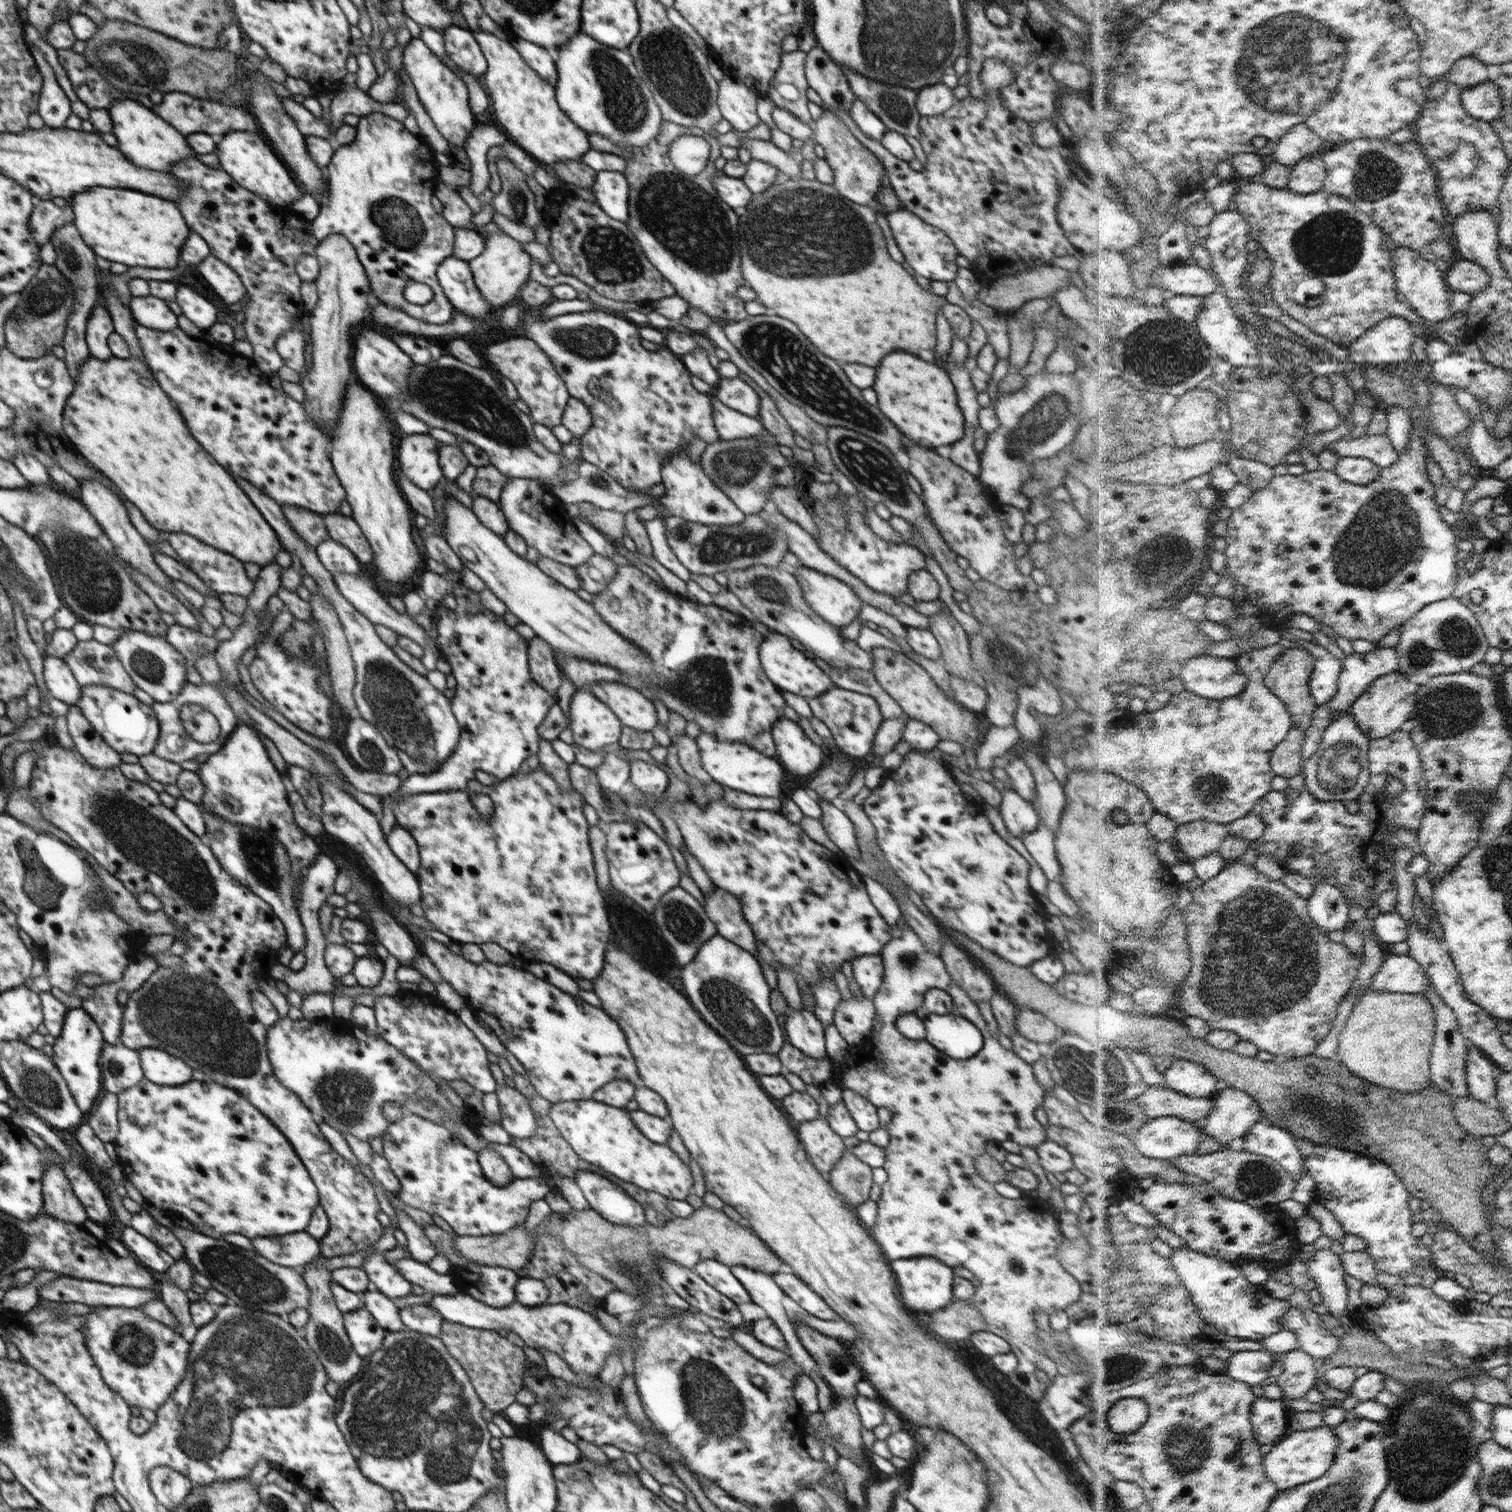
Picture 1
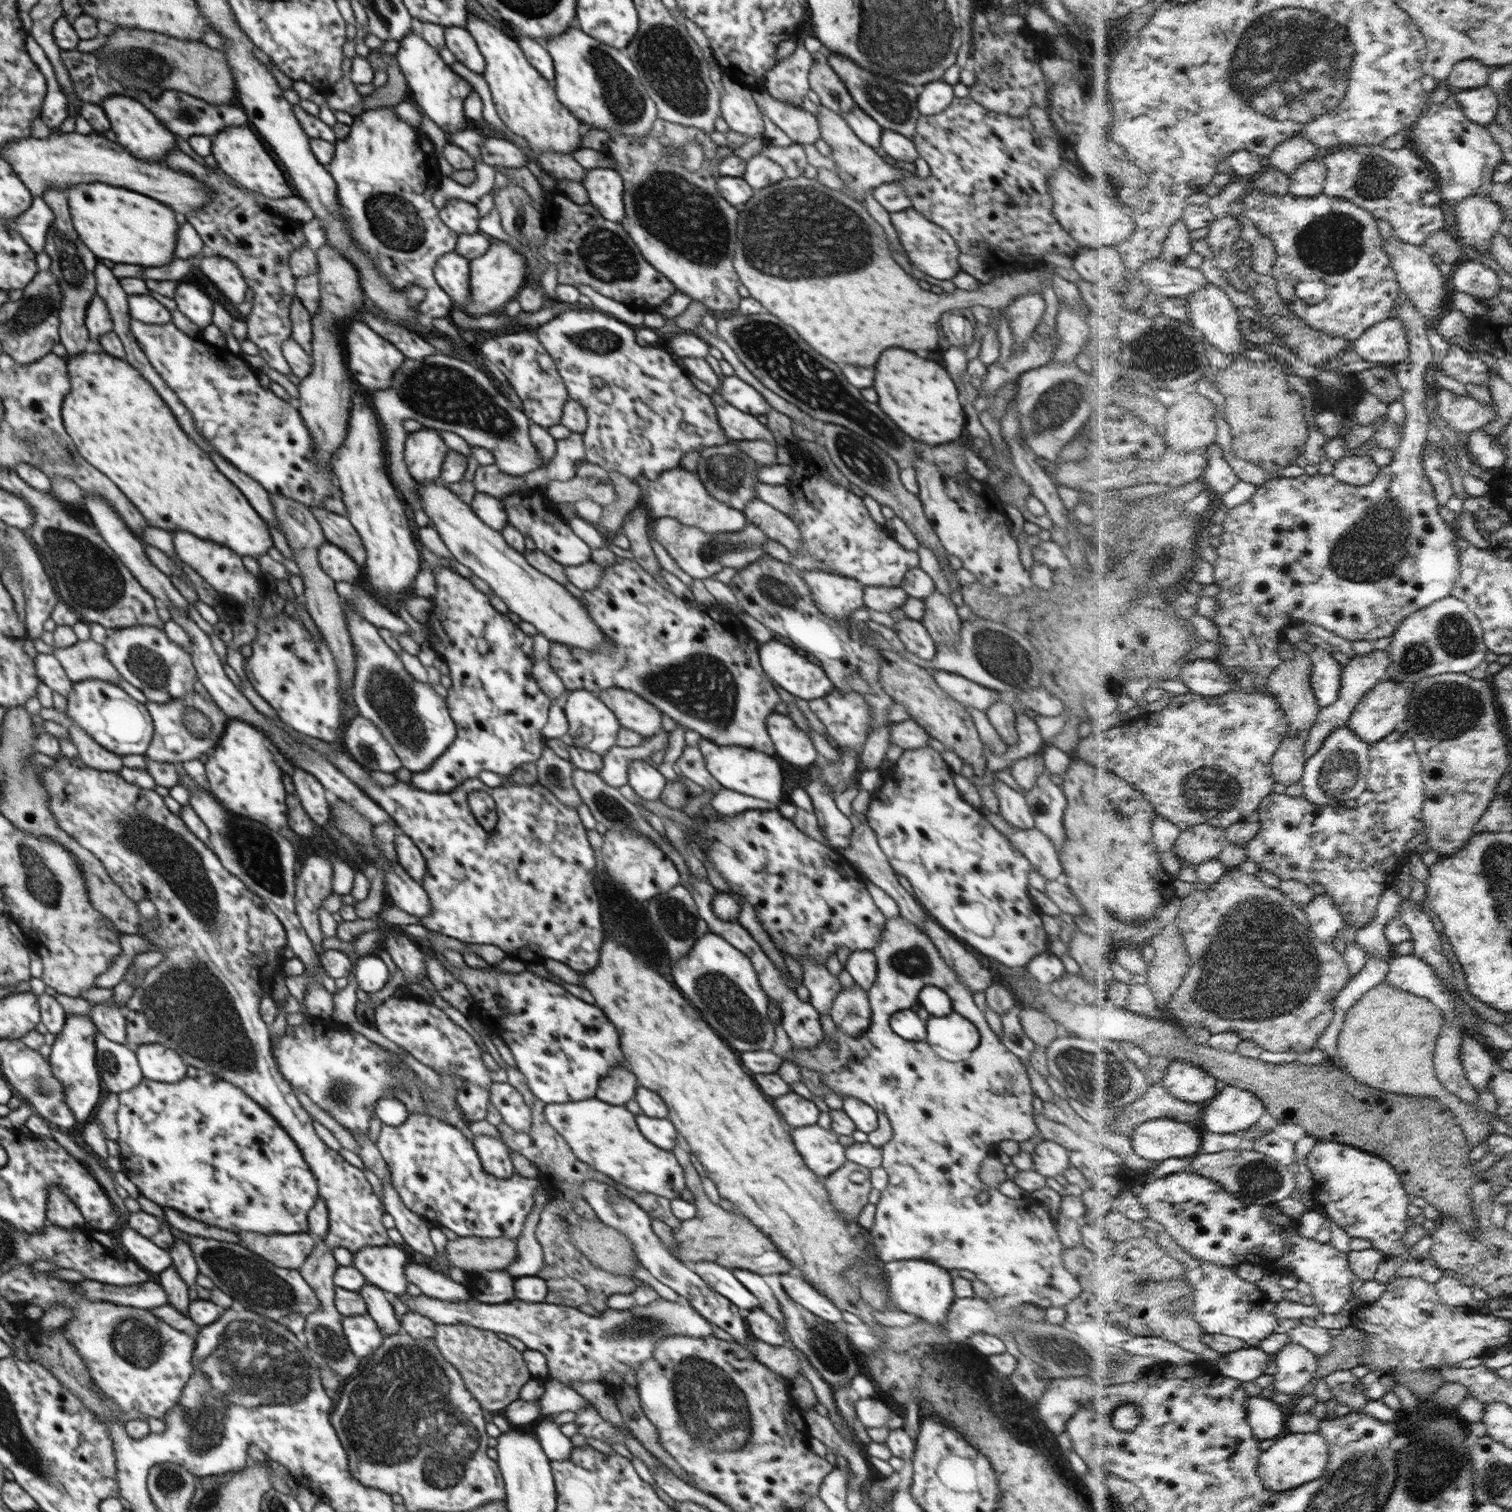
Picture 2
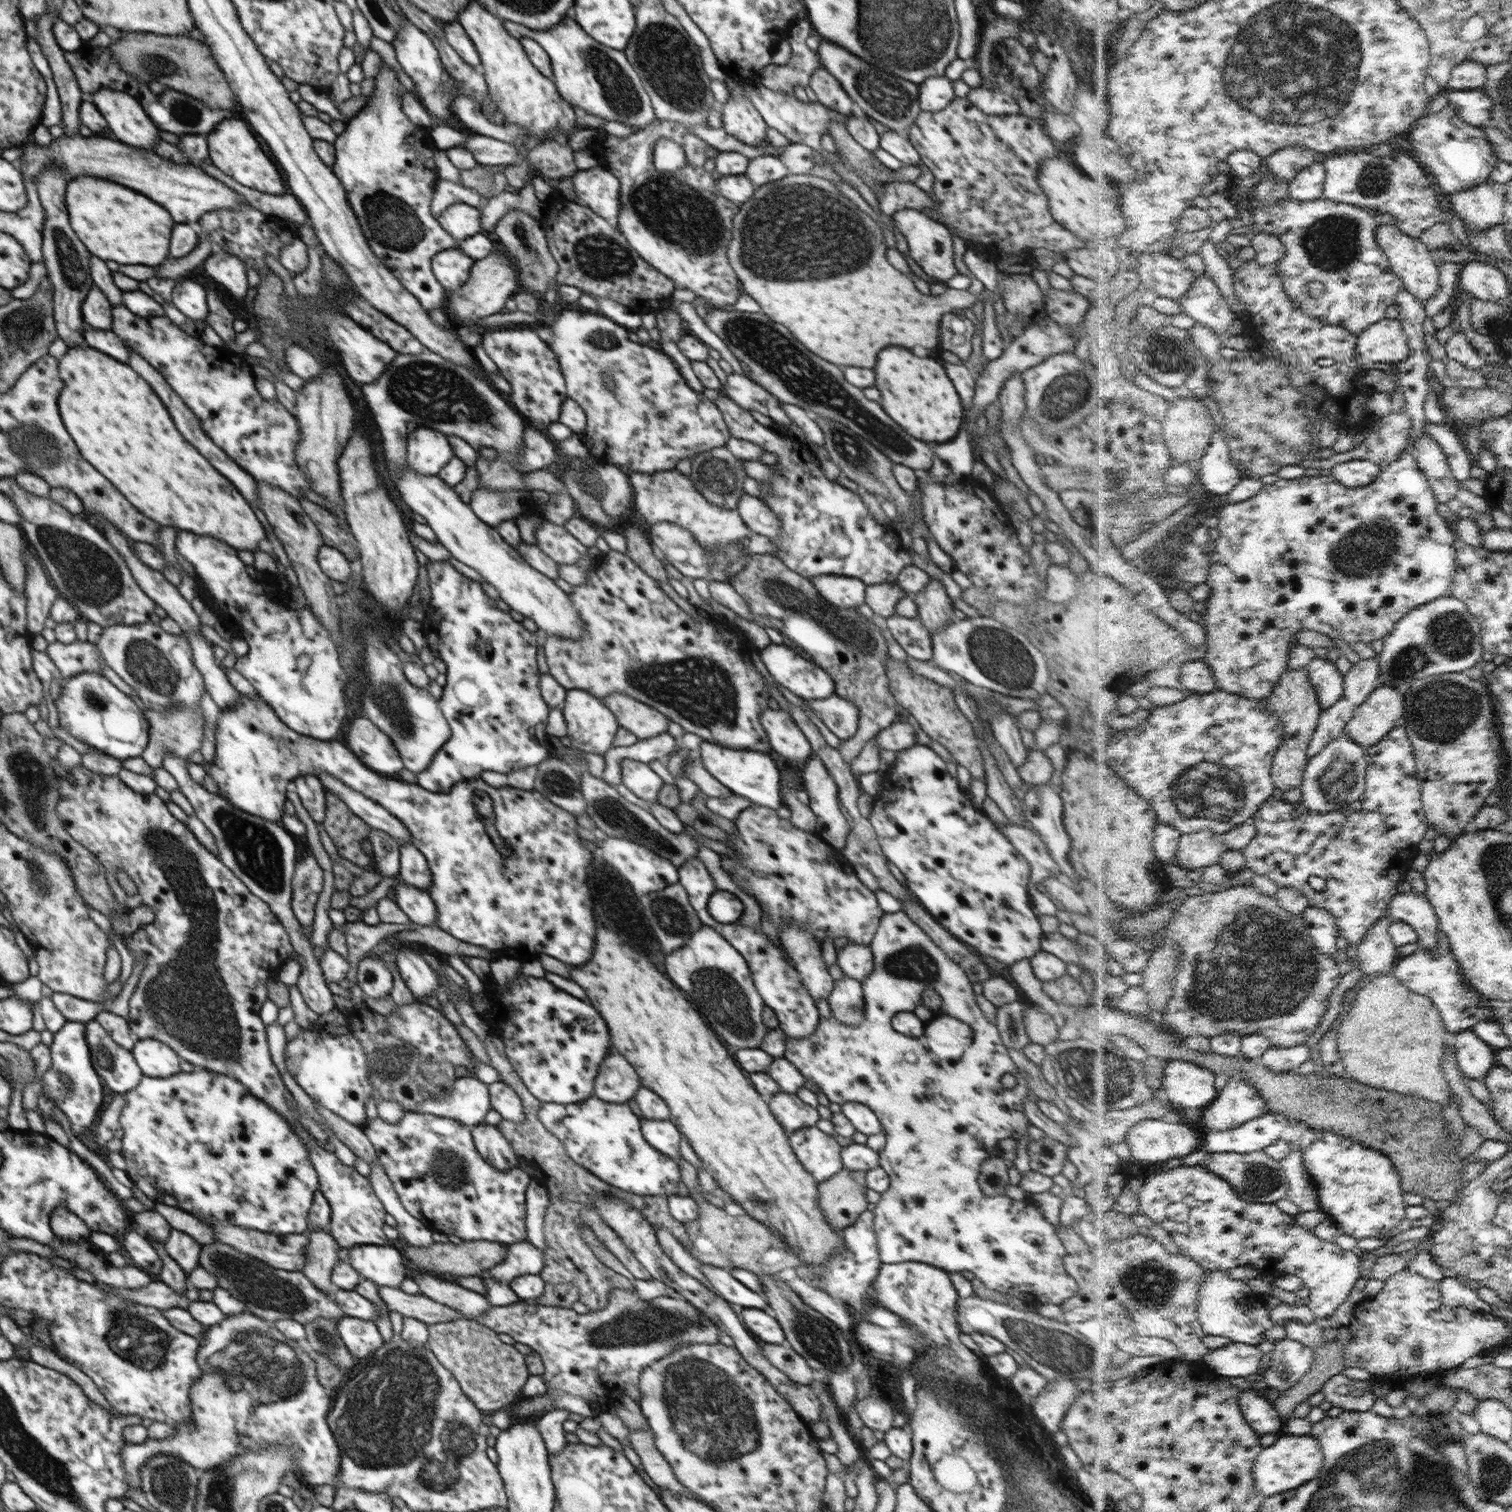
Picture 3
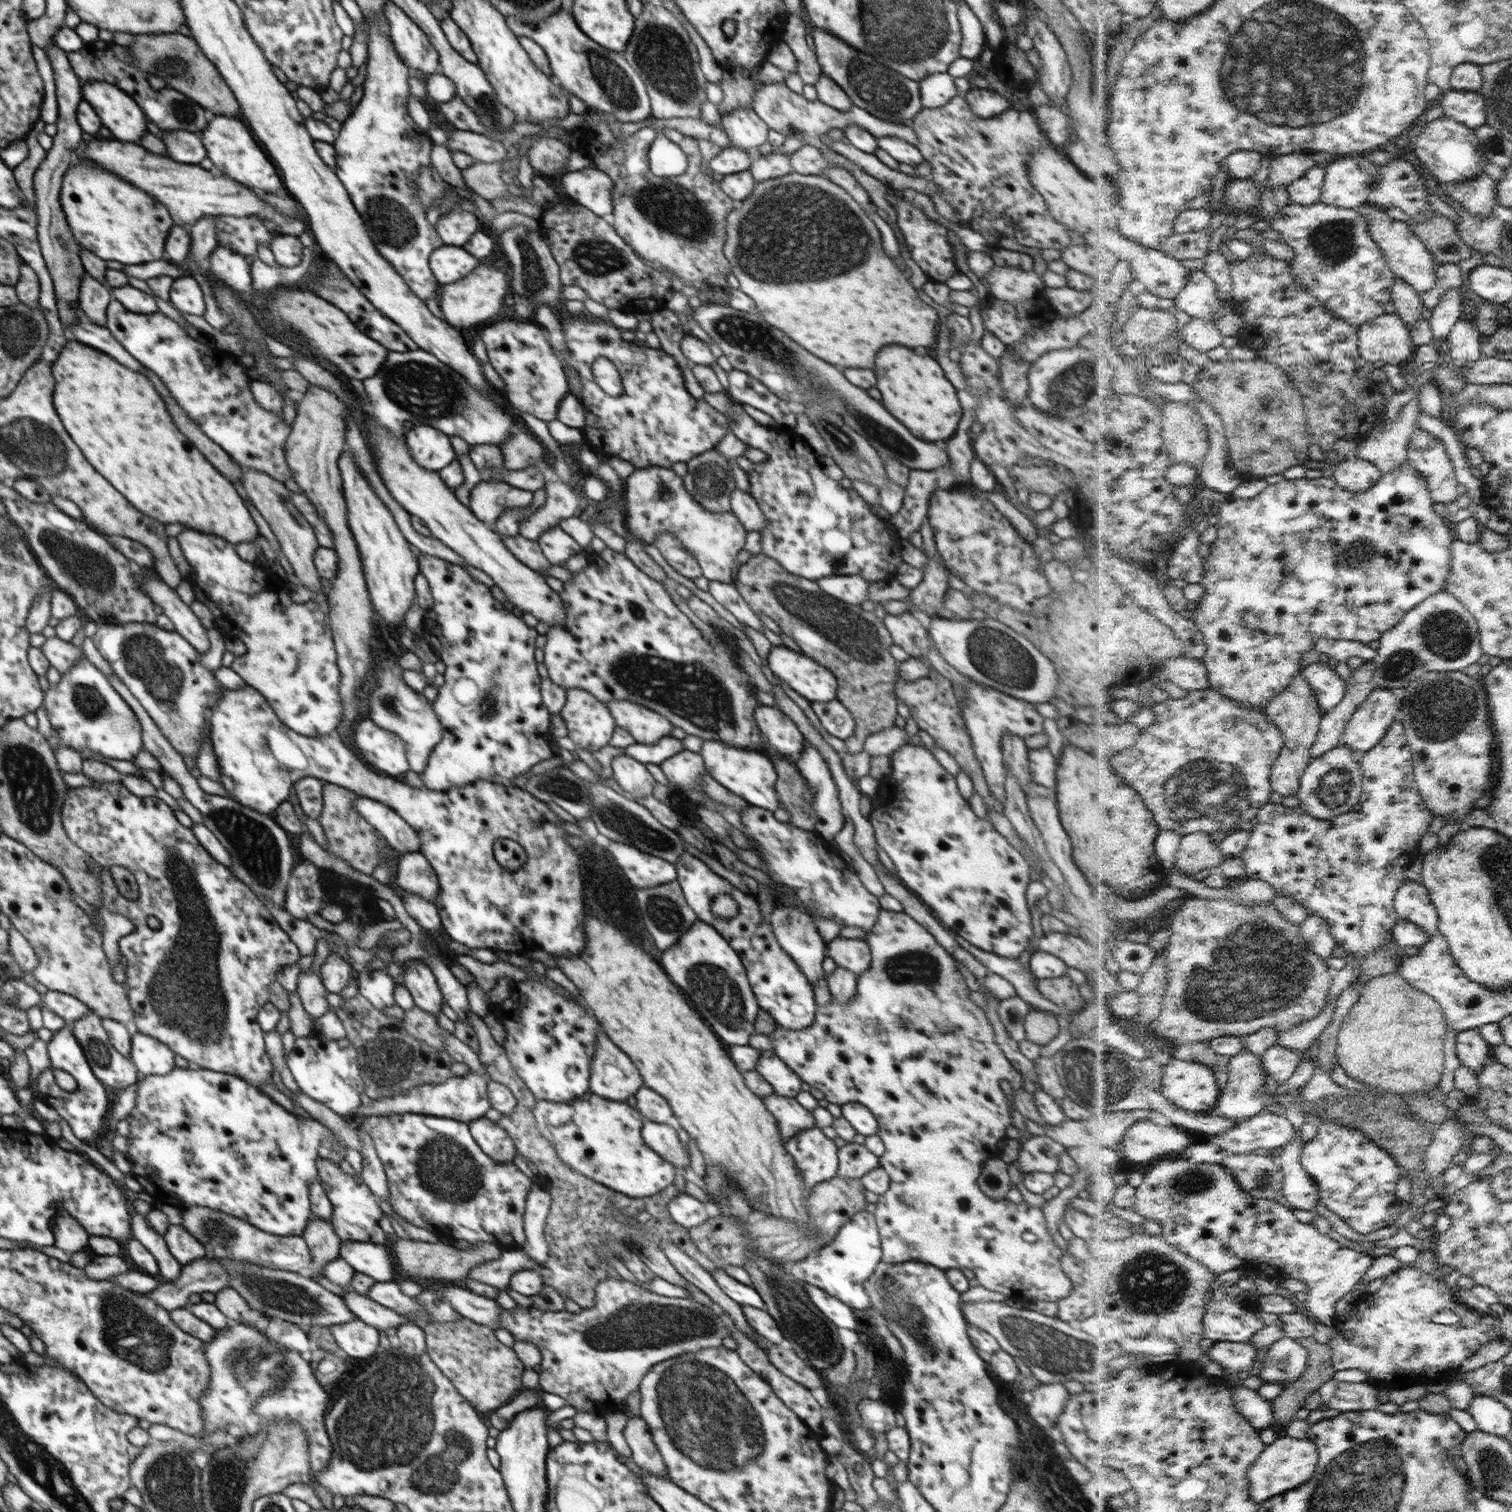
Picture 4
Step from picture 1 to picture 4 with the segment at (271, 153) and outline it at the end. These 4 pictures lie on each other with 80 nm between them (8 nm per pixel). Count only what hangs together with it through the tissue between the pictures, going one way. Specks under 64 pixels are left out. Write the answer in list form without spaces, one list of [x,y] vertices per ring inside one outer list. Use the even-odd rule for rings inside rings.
[[[214,115],[207,127],[202,130],[201,139],[207,150],[207,158],[210,158],[220,174],[250,189],[275,194],[283,192],[283,182],[275,164],[242,121],[234,117]]]

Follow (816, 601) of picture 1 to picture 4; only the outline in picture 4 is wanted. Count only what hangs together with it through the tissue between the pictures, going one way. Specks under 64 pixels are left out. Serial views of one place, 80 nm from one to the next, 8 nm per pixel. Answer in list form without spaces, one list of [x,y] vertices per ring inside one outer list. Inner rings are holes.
[[[859,575],[830,576],[816,579],[816,584],[826,594],[847,604],[862,604],[868,599],[870,583]]]

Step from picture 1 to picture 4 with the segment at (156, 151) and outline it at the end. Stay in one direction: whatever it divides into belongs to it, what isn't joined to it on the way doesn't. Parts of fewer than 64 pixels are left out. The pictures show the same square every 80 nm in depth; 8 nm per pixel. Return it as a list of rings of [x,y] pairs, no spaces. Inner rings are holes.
[[[94,80],[84,83],[81,88],[83,100],[94,108],[112,138],[141,144],[141,138],[148,131],[148,120],[140,104],[128,97],[125,90],[106,82]]]

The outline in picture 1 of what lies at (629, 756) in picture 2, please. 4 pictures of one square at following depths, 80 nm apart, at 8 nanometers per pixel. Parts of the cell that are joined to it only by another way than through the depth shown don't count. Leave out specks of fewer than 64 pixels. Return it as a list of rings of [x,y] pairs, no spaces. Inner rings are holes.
[[[605,753],[605,759],[597,769],[597,779],[604,791],[619,793],[625,782],[629,780],[628,759],[618,753]]]

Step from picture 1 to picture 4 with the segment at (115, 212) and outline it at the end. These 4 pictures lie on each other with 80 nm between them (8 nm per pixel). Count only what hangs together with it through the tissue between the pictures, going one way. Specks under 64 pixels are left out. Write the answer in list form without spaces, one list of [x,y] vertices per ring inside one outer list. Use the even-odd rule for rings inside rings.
[[[86,161],[72,163],[66,170],[60,202],[75,239],[102,260],[118,260],[122,264],[160,260],[168,230],[175,225],[169,210],[159,200]]]

